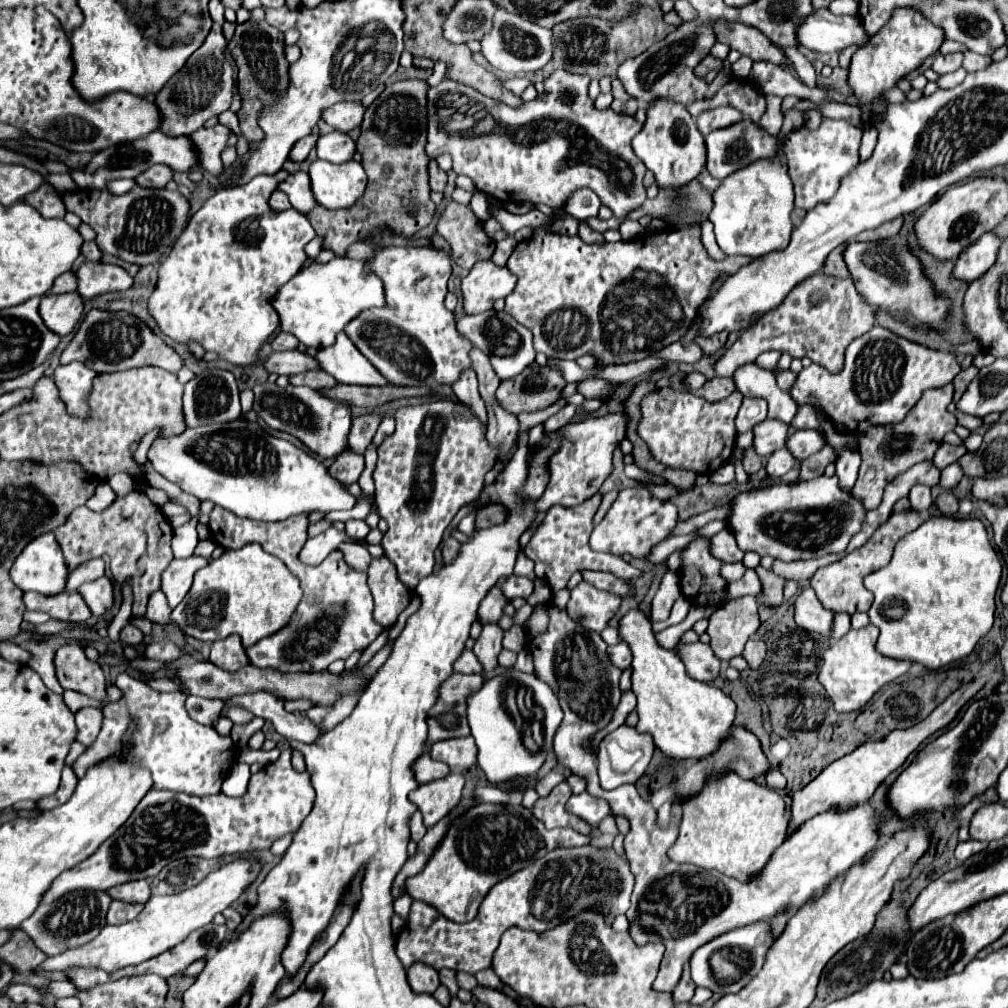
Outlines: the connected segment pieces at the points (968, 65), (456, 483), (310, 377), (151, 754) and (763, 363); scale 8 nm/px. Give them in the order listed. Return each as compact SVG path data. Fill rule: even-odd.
M967 51L967 53L965 53L963 67L965 67L967 71L977 71L977 69L989 67L989 63L991 63L991 57L983 57L983 55L977 55L977 53Z
M437 401L431 405L403 407L395 413L395 421L395 433L389 435L377 449L379 461L373 475L375 501L379 517L389 523L389 531L383 535L381 541L385 555L397 565L399 579L409 589L415 589L419 579L433 573L435 549L441 543L443 531L449 527L451 519L465 503L479 497L485 473L495 465L495 451L485 439L485 427L463 403Z
M307 371L303 375L293 375L291 385L307 385L311 389L323 389L337 385L337 381L331 379L331 375L327 375L325 371Z
M121 673L117 677L115 685L121 689L123 697L119 701L107 703L103 707L103 729L101 729L99 737L73 763L73 769L75 769L77 777L83 777L89 771L89 767L93 767L93 765L97 765L101 761L107 761L113 755L119 755L123 751L123 747L127 747L125 741L123 741L123 737L127 735L131 723L135 721L135 729L131 733L133 745L129 749L133 751L135 759L139 759L141 765L151 771L151 775L153 775L153 789L183 791L183 793L189 793L189 795L217 795L217 793L221 793L221 785L223 785L223 781L227 777L227 771L229 771L227 767L231 767L235 763L235 755L237 755L235 741L229 735L219 735L215 727L207 727L207 725L201 725L195 719L191 719L191 715L185 709L187 693L183 693L183 691L159 693L159 691L153 691L151 687L147 687L141 679L129 677L127 673Z
M765 351L763 355L759 355L757 357L757 365L759 367L763 367L763 369L769 369L769 371L773 371L775 369L775 365L777 365L777 361L779 361L779 357L781 357L781 351Z

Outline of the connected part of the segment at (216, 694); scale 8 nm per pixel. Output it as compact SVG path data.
M199 661L193 665L181 665L177 667L179 675L183 675L183 679L187 679L187 689L191 695L199 695L199 697L209 697L209 699L229 699L231 695L237 693L255 693L255 691L269 691L275 697L283 699L283 701L291 701L291 699L309 699L313 705L333 705L337 703L341 697L345 695L353 695L361 689L365 689L369 685L369 679L361 675L361 669L351 669L351 671L341 671L341 673L329 673L329 671L299 671L299 673L283 673L277 669L261 669L255 665L247 665L243 667L243 671L223 671L219 669L215 663L211 661Z

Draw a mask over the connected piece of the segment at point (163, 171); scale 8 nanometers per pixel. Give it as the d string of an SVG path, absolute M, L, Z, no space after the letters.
M155 165L151 169L147 169L143 175L137 177L137 183L141 187L165 187L169 181L173 179L173 169L169 165Z

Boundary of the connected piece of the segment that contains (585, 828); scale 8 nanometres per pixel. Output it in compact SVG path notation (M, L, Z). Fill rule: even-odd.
M559 783L547 797L539 799L533 805L533 815L545 823L547 829L555 827L571 827L583 835L591 833L591 825L575 815L569 815L565 811L565 803L571 797L571 789L567 783Z

